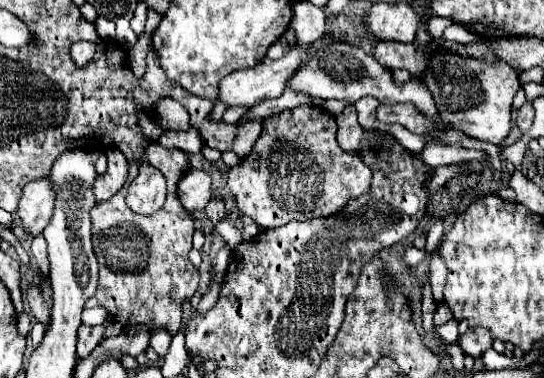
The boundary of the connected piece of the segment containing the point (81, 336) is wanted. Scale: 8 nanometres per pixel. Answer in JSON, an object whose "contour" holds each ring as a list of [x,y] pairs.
{"contour":[[[82,324],[78,330],[78,358],[90,356],[90,352],[102,342],[104,338],[104,326],[86,326]]]}

